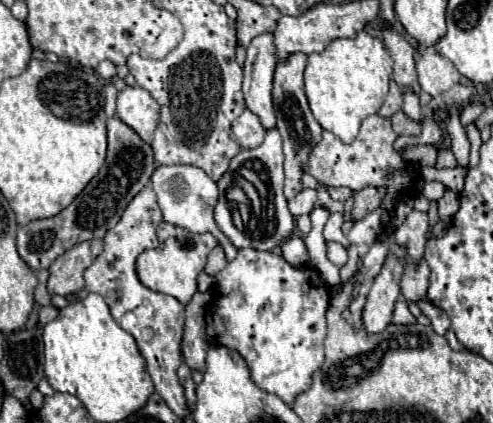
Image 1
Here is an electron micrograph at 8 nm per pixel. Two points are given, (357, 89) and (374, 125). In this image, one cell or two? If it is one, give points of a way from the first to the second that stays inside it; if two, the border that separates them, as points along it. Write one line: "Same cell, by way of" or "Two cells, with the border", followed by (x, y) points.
Two cells, with the border (323, 130), (330, 131), (330, 133), (339, 137), (342, 143), (350, 144), (356, 140), (363, 120), (367, 119), (370, 115), (378, 114)

